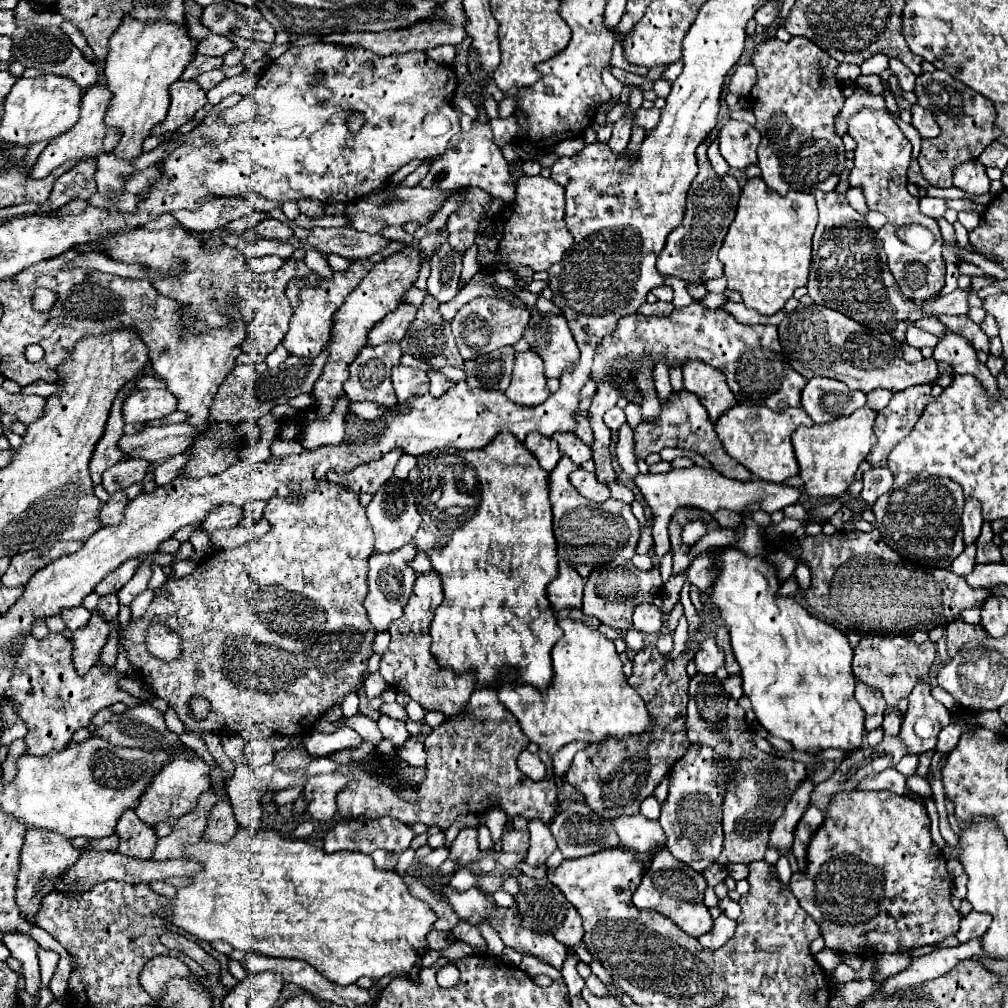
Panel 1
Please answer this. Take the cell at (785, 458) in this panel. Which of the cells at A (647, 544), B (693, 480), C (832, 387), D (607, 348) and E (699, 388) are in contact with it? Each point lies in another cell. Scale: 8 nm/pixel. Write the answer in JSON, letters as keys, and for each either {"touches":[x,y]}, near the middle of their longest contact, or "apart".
{"A":"apart","B":{"touches":[768,481]},"C":{"touches":[808,415]},"D":{"touches":[767,406]},"E":{"touches":[723,412]}}

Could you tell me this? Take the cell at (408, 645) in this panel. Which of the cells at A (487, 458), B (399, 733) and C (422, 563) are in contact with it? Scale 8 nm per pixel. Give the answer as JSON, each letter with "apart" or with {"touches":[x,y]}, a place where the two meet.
{"A":{"touches":[431,636]},"B":"apart","C":{"touches":[424,572]}}

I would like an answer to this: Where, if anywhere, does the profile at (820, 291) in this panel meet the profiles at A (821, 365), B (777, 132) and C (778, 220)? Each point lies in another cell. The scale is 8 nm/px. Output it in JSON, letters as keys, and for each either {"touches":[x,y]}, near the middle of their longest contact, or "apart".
{"A":{"touches":[851,318]},"B":{"touches":[823,190]},"C":{"touches":[812,237]}}

